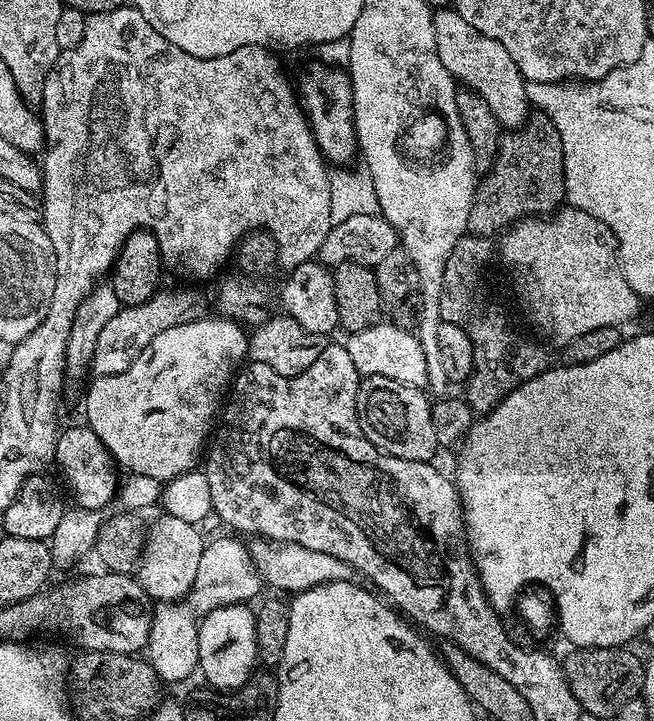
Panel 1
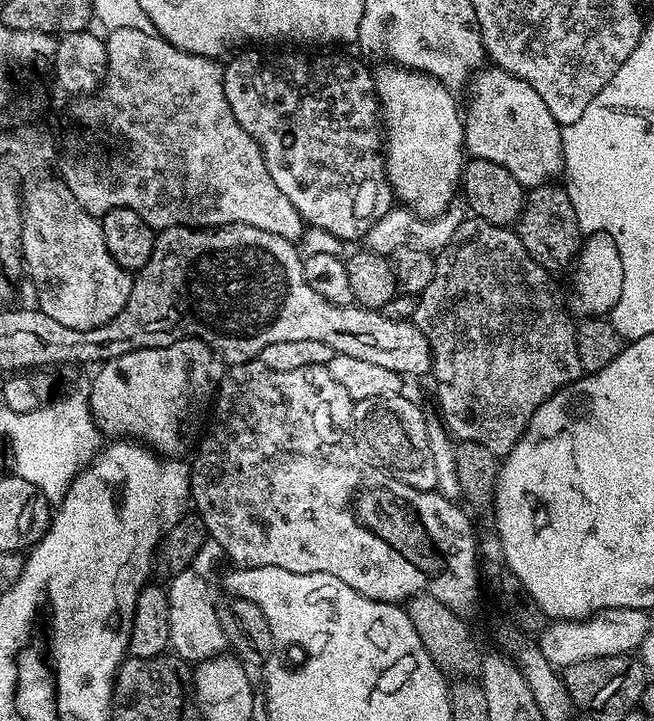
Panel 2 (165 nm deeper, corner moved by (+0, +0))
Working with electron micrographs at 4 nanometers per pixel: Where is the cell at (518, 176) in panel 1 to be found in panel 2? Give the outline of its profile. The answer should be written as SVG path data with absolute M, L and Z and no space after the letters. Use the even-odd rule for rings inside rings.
M549 182L541 188L531 189L526 196L524 212L514 225L522 246L526 246L526 254L530 254L538 266L553 274L559 274L563 268L571 269L582 247L582 233L578 226L578 214L574 214L574 202L570 202L567 187L556 186Z

